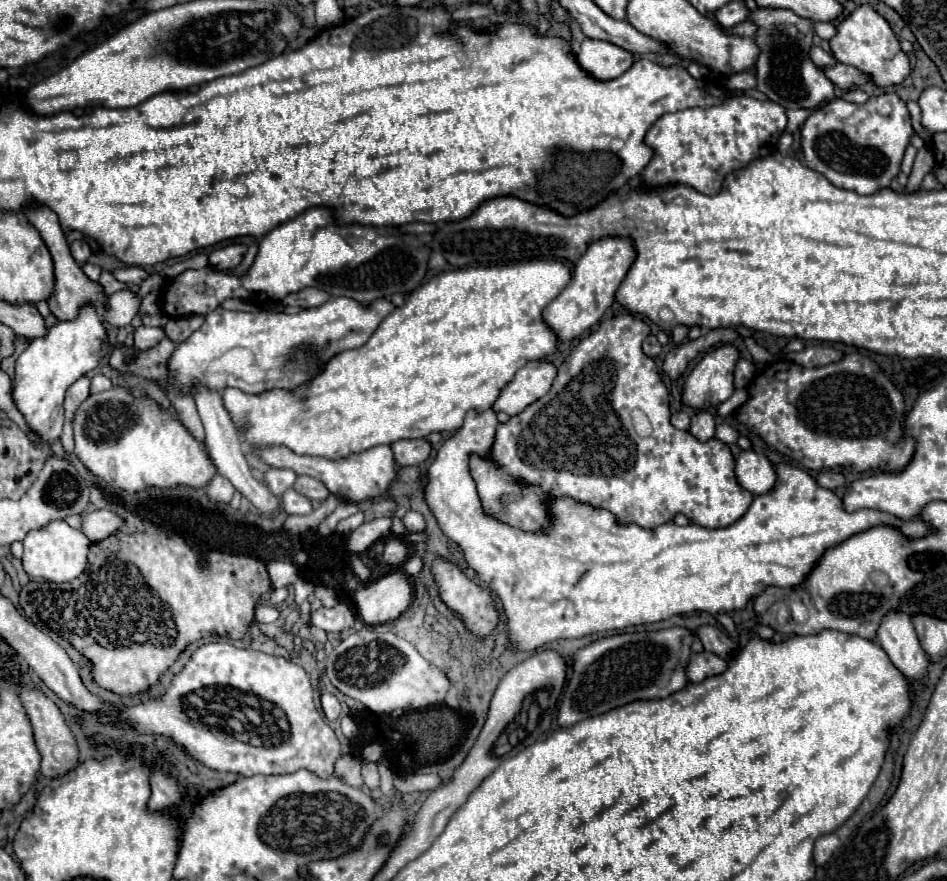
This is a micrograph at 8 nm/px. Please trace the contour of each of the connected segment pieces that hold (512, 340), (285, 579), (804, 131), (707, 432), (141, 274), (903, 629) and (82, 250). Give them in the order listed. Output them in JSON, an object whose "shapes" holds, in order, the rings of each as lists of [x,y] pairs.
{"shapes":[[[[529,259],[528,261],[518,261],[508,263],[508,265],[490,265],[490,267],[468,266],[466,269],[454,269],[448,273],[440,273],[434,279],[430,279],[426,285],[418,287],[416,291],[410,293],[410,297],[406,299],[404,307],[394,309],[392,315],[388,315],[380,327],[372,333],[372,337],[358,349],[348,349],[338,353],[336,357],[332,357],[326,367],[310,381],[304,385],[298,385],[292,391],[286,389],[270,389],[258,395],[250,395],[244,393],[240,389],[234,387],[226,387],[222,389],[222,403],[224,409],[230,413],[234,427],[238,431],[240,443],[242,445],[250,445],[254,451],[256,449],[264,449],[264,447],[288,447],[290,451],[294,451],[296,455],[314,455],[314,457],[324,457],[324,459],[344,459],[352,453],[362,453],[366,449],[372,449],[376,445],[390,445],[394,441],[400,439],[424,439],[430,433],[438,431],[438,433],[454,433],[462,427],[464,423],[464,415],[470,409],[476,411],[484,411],[488,407],[494,405],[494,401],[500,397],[502,389],[512,381],[512,377],[516,375],[516,371],[520,367],[524,367],[528,361],[536,361],[536,359],[544,359],[546,355],[550,355],[558,341],[556,335],[552,333],[552,329],[542,321],[542,309],[564,289],[564,285],[570,281],[570,269],[558,259]]],[[[272,561],[268,563],[268,573],[272,579],[272,587],[282,587],[282,585],[294,585],[298,579],[296,567],[288,561]]],[[[894,91],[870,97],[864,105],[840,99],[830,101],[826,107],[814,111],[800,129],[800,145],[806,165],[828,177],[836,187],[860,195],[870,195],[890,185],[892,177],[900,171],[900,161],[910,137],[910,113],[906,103]]],[[[700,411],[692,417],[692,425],[690,425],[690,433],[698,439],[698,441],[708,441],[714,437],[714,429],[716,429],[716,423],[714,423],[714,415],[708,413],[708,411]]],[[[126,267],[126,269],[114,271],[114,277],[128,285],[140,285],[148,277],[148,273],[142,267]]],[[[886,613],[878,627],[876,643],[888,653],[894,667],[898,667],[910,681],[926,679],[928,659],[920,647],[914,625],[906,613]]],[[[84,239],[72,241],[72,243],[70,243],[70,251],[72,251],[72,257],[74,257],[78,263],[84,263],[84,261],[88,261],[88,259],[92,257],[92,247],[90,247]]]]}

